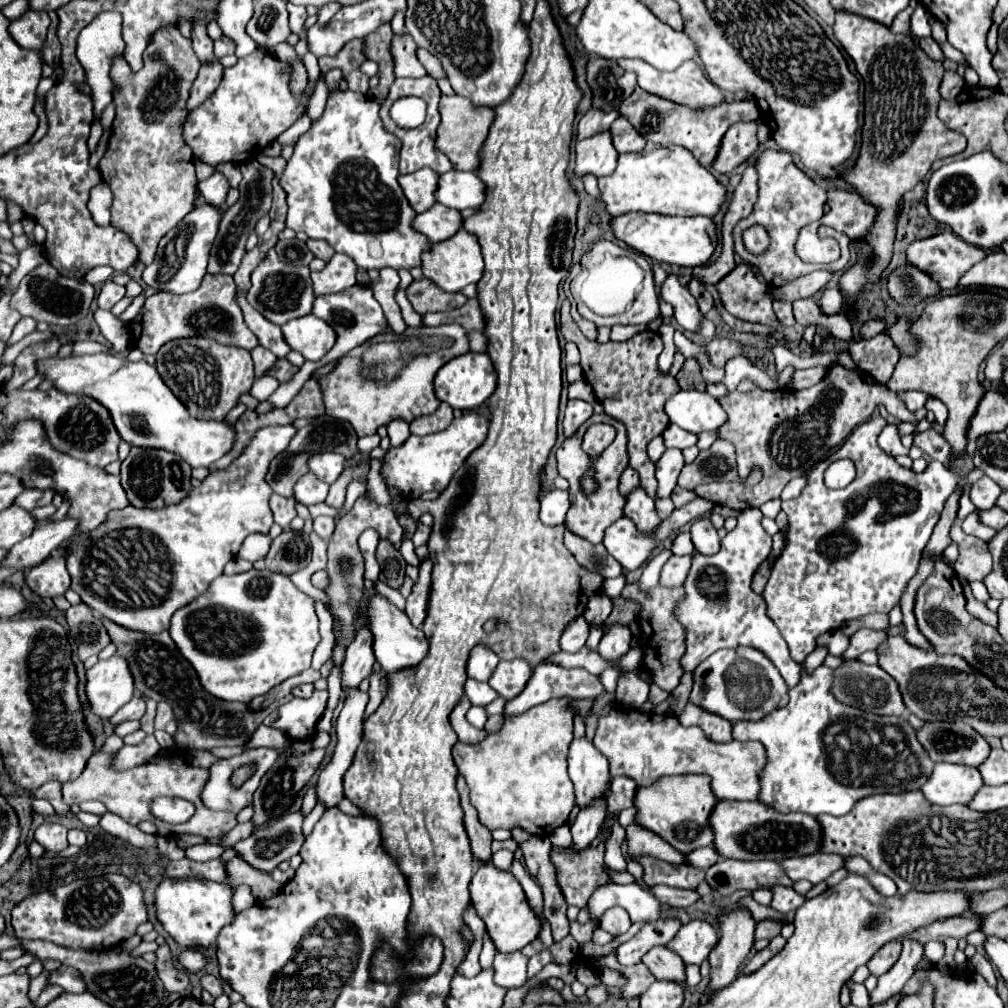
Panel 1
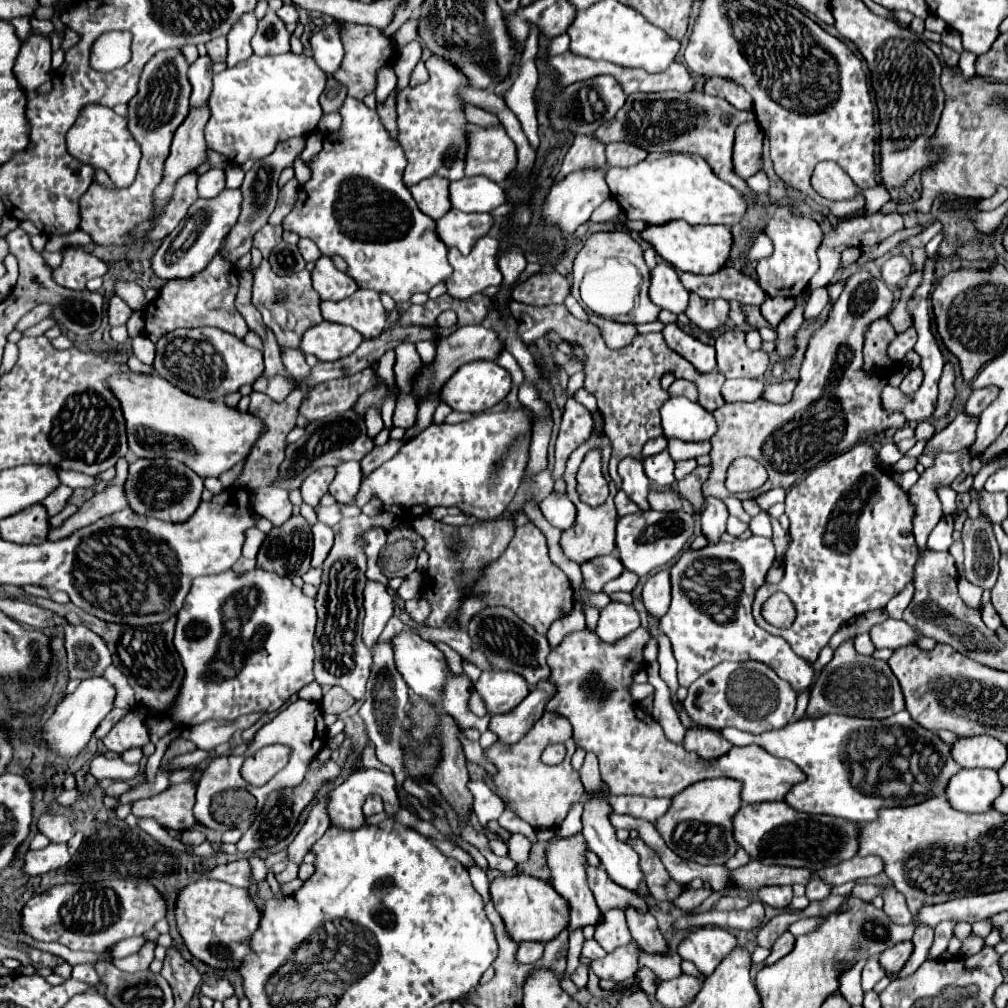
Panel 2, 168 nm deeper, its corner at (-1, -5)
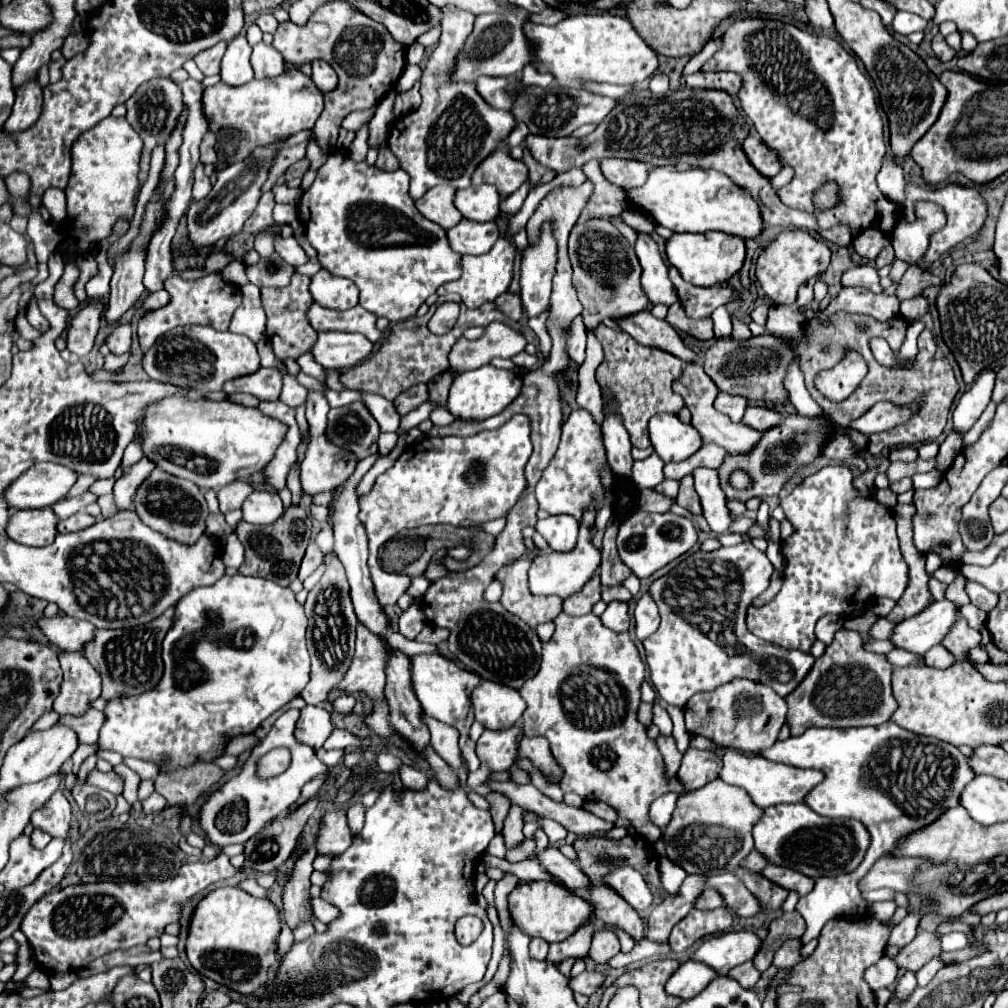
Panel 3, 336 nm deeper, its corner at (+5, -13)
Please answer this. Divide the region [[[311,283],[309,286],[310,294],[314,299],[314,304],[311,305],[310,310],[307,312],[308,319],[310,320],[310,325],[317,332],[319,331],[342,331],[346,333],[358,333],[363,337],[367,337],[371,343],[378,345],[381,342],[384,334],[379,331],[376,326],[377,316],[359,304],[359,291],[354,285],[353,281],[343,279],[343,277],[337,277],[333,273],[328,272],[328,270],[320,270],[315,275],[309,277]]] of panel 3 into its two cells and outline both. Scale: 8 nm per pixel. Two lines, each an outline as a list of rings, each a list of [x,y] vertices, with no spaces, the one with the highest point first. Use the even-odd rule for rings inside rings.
[[[323,269],[309,278],[309,291],[318,305],[334,310],[347,310],[359,305],[359,291],[353,281]]]
[[[318,303],[311,305],[307,312],[310,325],[319,331],[342,331],[358,333],[367,337],[371,343],[378,345],[384,334],[376,326],[377,316],[361,305],[347,310],[334,310],[322,307]]]

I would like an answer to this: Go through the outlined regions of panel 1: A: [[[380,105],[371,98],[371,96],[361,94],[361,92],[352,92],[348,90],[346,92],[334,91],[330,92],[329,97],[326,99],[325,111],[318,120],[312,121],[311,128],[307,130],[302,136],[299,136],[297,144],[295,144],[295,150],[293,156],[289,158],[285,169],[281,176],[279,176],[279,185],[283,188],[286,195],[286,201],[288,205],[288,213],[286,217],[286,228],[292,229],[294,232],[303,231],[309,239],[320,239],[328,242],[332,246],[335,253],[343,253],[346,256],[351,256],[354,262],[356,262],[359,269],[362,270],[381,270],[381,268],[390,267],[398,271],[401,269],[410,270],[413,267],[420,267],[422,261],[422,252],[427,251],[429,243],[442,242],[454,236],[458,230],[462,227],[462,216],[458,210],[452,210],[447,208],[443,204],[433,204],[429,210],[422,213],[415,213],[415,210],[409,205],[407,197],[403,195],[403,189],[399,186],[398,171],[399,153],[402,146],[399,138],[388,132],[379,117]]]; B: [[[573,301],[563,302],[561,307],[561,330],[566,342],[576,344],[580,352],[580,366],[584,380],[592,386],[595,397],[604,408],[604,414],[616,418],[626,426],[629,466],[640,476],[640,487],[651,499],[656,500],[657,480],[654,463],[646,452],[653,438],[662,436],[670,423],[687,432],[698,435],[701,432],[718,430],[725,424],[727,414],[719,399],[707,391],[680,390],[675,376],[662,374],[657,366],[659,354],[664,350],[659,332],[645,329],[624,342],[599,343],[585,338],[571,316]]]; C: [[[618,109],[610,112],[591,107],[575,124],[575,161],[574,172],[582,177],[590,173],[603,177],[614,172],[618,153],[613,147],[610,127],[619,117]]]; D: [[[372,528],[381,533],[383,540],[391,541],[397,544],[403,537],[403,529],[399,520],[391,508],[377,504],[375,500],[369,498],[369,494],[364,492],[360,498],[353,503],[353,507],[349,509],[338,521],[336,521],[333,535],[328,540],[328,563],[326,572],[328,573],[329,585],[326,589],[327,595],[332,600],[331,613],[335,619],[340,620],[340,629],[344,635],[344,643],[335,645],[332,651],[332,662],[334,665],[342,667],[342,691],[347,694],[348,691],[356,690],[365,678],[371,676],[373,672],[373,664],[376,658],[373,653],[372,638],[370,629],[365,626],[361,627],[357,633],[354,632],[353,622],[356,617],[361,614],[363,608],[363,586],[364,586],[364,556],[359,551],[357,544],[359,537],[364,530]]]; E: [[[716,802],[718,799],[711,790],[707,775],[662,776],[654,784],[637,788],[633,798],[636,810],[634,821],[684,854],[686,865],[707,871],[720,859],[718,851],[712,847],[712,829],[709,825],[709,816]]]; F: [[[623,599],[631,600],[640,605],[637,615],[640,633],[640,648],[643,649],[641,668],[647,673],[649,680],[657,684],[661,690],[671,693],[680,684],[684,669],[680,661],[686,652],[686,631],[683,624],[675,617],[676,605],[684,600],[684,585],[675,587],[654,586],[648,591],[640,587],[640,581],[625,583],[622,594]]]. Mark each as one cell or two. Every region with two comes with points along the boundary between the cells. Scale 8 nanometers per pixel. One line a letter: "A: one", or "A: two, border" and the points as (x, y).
A: two, border (416, 213), (411, 220), (411, 225), (430, 242)
B: two, border (680, 390), (664, 404), (664, 411), (670, 422)
C: two, border (609, 130), (597, 131), (592, 135), (577, 140)
D: two, border (354, 632), (345, 648), (341, 665)
E: two, border (711, 846), (697, 847), (684, 855)
F: one

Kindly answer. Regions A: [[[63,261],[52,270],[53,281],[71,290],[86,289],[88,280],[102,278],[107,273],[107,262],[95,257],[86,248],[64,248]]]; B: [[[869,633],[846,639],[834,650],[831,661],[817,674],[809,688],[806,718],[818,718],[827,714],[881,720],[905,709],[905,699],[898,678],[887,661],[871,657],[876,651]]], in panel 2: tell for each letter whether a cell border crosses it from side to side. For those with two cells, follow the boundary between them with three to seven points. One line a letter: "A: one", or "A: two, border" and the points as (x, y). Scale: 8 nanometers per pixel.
A: one
B: two, border (855, 638), (852, 642), (855, 649), (861, 654), (870, 656)

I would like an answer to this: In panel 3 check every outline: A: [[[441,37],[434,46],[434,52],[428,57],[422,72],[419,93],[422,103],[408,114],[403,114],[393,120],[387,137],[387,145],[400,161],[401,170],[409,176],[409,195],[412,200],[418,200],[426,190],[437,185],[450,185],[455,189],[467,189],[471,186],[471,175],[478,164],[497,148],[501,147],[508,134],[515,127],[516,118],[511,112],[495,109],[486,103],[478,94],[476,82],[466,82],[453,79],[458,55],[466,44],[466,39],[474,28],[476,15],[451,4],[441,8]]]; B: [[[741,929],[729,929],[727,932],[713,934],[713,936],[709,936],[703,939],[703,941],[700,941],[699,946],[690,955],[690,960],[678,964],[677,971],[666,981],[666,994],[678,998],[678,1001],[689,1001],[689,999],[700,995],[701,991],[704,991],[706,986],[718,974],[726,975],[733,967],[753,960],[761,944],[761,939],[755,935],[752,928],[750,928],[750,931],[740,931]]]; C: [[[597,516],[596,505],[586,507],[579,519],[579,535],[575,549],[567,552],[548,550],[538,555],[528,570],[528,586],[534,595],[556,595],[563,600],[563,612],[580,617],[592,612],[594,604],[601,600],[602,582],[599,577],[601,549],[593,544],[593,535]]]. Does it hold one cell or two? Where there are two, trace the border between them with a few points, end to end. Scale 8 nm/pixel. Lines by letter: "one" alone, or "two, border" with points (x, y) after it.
A: one
B: two, border (690, 960), (701, 962), (718, 973)
C: two, border (597, 573), (576, 592), (566, 596), (563, 600)

